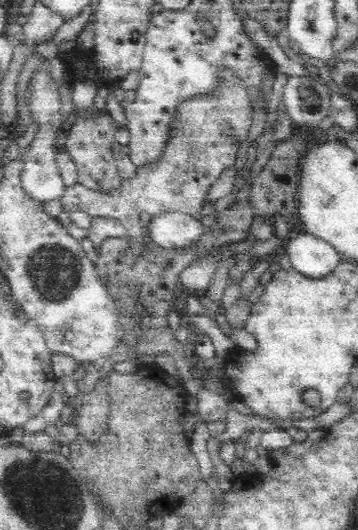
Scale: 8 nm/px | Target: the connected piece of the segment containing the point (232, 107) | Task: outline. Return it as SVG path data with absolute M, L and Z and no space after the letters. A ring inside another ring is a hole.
M217 63L215 66L216 80L214 80L212 88L208 88L204 92L176 98L176 102L172 106L172 114L164 126L166 138L162 142L162 148L158 150L158 154L152 160L135 165L134 174L130 174L126 178L122 176L118 180L118 184L110 186L110 188L98 190L97 188L88 188L80 183L67 185L66 192L60 198L64 210L77 206L77 208L89 212L92 217L112 216L119 218L131 236L138 236L138 218L143 213L152 215L160 212L160 210L183 210L191 214L199 212L209 198L212 185L218 180L224 169L231 165L234 166L236 152L241 142L251 139L256 133L252 127L255 114L253 95L245 78L237 73L238 70L226 65L226 63Z

